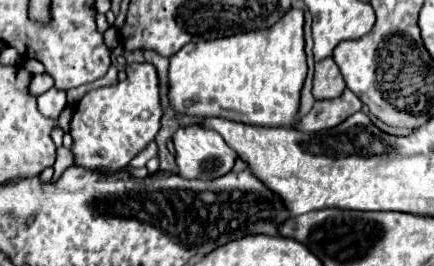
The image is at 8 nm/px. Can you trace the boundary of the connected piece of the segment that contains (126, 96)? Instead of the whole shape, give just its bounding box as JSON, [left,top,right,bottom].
[71,62,161,170]

